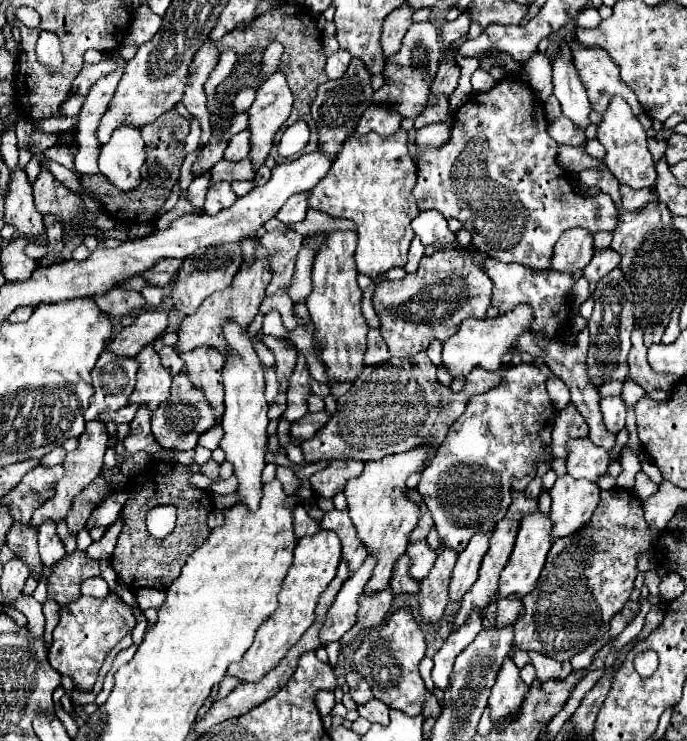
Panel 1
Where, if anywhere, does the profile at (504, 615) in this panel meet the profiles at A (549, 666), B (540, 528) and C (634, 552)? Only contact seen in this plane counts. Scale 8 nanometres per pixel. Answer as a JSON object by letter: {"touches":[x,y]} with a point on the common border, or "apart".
{"A":"apart","B":{"touches":[509,594]},"C":{"touches":[522,609]}}

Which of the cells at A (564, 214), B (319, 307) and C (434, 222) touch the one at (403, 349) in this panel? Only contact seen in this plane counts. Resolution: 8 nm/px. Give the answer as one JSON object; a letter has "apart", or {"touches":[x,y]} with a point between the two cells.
{"A":{"touches":[479,250]},"B":{"touches":[375,310]},"C":{"touches":[448,246]}}

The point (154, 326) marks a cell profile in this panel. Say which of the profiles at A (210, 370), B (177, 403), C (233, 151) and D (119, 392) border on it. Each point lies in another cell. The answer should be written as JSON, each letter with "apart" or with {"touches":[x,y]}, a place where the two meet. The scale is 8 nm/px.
{"A":"apart","B":"apart","C":"apart","D":{"touches":[118,355]}}

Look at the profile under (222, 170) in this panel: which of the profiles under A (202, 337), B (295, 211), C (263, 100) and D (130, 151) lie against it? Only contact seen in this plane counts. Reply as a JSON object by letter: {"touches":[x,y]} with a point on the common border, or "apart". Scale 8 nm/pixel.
{"A":"apart","B":"apart","C":{"touches":[251,162]},"D":"apart"}

